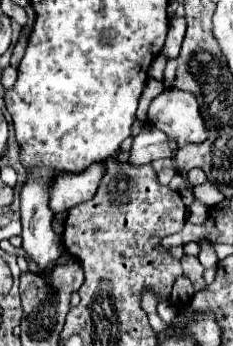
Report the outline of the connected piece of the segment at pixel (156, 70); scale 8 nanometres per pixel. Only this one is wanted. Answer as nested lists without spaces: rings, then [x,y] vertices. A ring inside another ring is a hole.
[[[162,53],[162,55],[158,55],[156,59],[152,62],[148,70],[148,76],[153,77],[159,81],[164,78],[164,69],[165,65],[168,61],[168,57]]]

